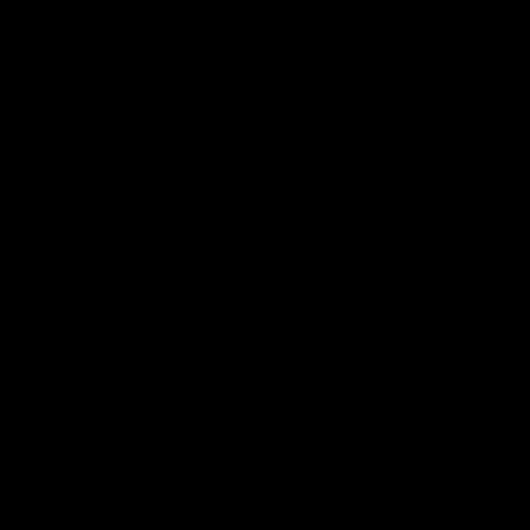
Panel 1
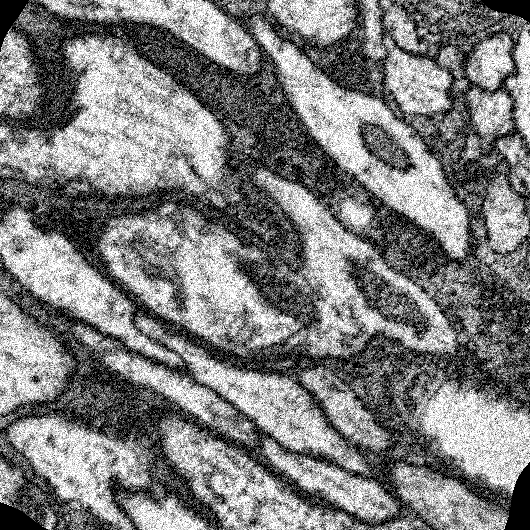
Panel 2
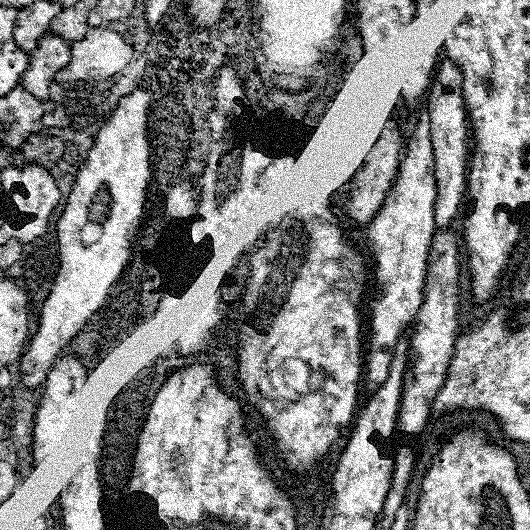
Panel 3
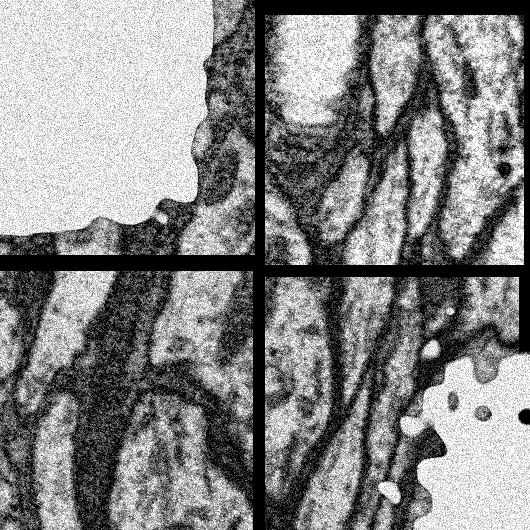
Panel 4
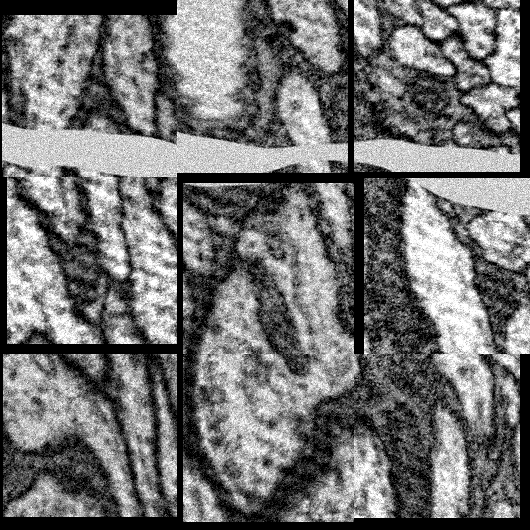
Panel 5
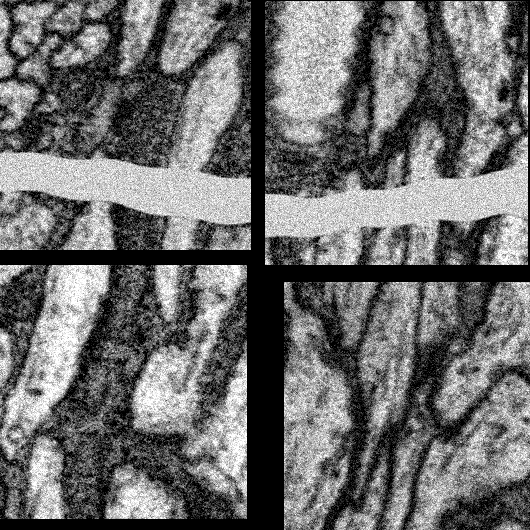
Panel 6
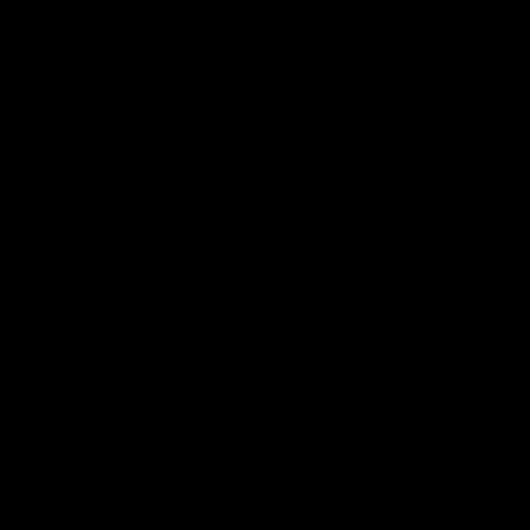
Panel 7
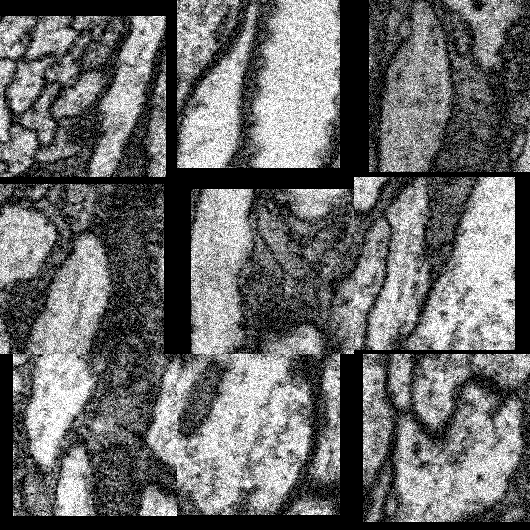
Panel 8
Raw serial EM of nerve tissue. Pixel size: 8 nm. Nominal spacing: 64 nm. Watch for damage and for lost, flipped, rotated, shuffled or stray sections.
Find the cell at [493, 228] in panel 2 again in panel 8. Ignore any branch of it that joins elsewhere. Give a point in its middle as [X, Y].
[92, 85]

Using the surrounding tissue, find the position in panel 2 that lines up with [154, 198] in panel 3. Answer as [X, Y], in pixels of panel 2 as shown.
[369, 194]

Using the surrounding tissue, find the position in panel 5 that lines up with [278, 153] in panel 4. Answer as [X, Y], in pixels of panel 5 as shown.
[240, 122]

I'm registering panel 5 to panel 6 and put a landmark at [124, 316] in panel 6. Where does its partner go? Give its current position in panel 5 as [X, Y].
[394, 311]

